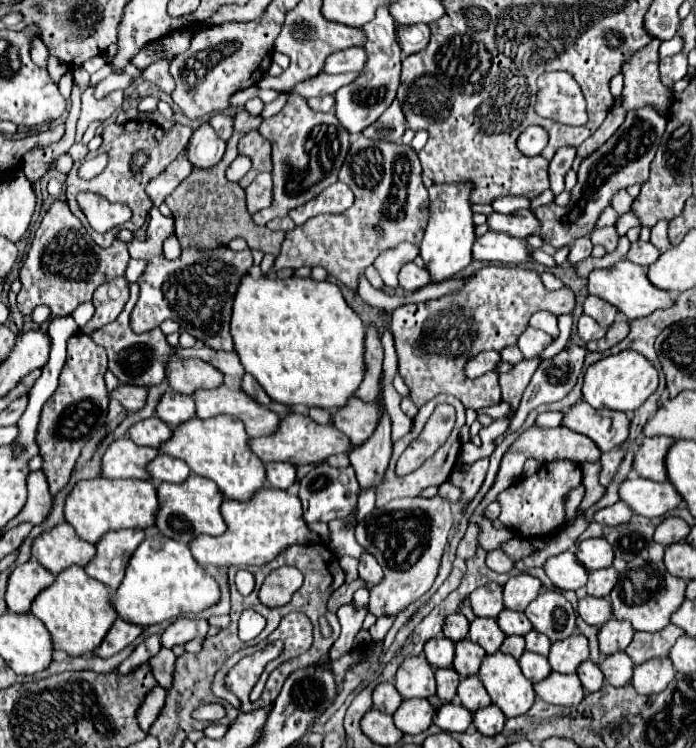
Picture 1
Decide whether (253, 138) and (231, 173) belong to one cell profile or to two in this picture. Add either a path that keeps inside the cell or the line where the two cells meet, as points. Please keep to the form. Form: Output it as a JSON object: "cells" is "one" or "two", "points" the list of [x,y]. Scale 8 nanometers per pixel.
{"cells":"two","points":[[238,153],[248,156],[252,160],[252,168],[238,182]]}

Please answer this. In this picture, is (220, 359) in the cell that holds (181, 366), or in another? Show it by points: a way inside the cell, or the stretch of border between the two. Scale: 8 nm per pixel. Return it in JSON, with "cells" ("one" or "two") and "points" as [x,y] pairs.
{"cells":"two","points":[[175,352],[181,354],[182,357],[199,357],[202,361],[211,363],[227,378]]}

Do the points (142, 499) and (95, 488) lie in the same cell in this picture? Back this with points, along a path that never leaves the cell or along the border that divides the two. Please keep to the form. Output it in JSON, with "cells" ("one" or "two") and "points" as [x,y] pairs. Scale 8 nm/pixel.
{"cells":"one","points":[[108,506]]}

